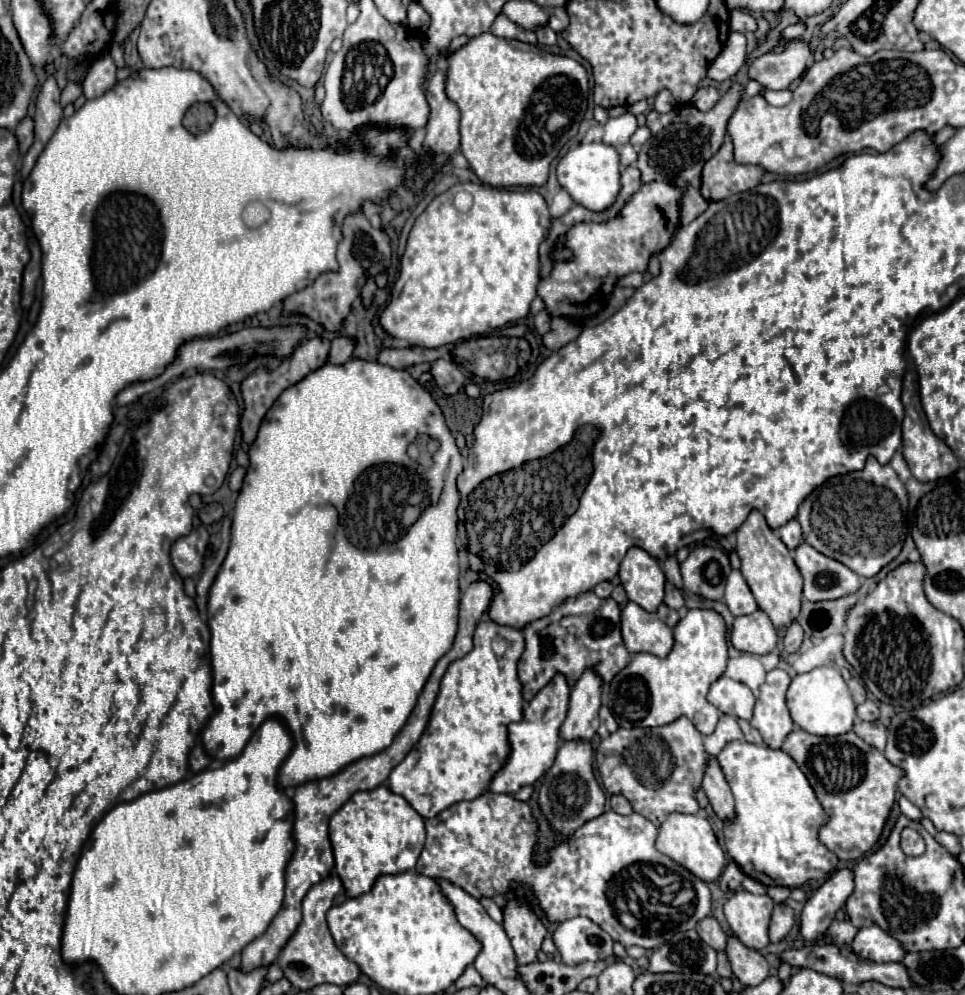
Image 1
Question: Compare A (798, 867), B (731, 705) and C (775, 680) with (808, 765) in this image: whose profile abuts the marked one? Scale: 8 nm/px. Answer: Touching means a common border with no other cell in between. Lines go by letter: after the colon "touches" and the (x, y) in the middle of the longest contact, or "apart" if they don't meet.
A: touches (819, 803)
B: apart
C: touches (787, 736)

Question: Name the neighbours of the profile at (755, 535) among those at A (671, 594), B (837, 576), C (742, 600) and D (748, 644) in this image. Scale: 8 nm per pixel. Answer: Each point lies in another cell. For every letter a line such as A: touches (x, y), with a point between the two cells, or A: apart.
A: apart
B: touches (799, 573)
C: touches (749, 588)
D: touches (768, 618)

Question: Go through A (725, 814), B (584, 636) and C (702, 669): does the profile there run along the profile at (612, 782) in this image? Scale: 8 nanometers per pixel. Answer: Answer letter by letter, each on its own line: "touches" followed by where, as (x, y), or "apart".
A: touches (704, 771)
B: apart
C: touches (667, 724)

